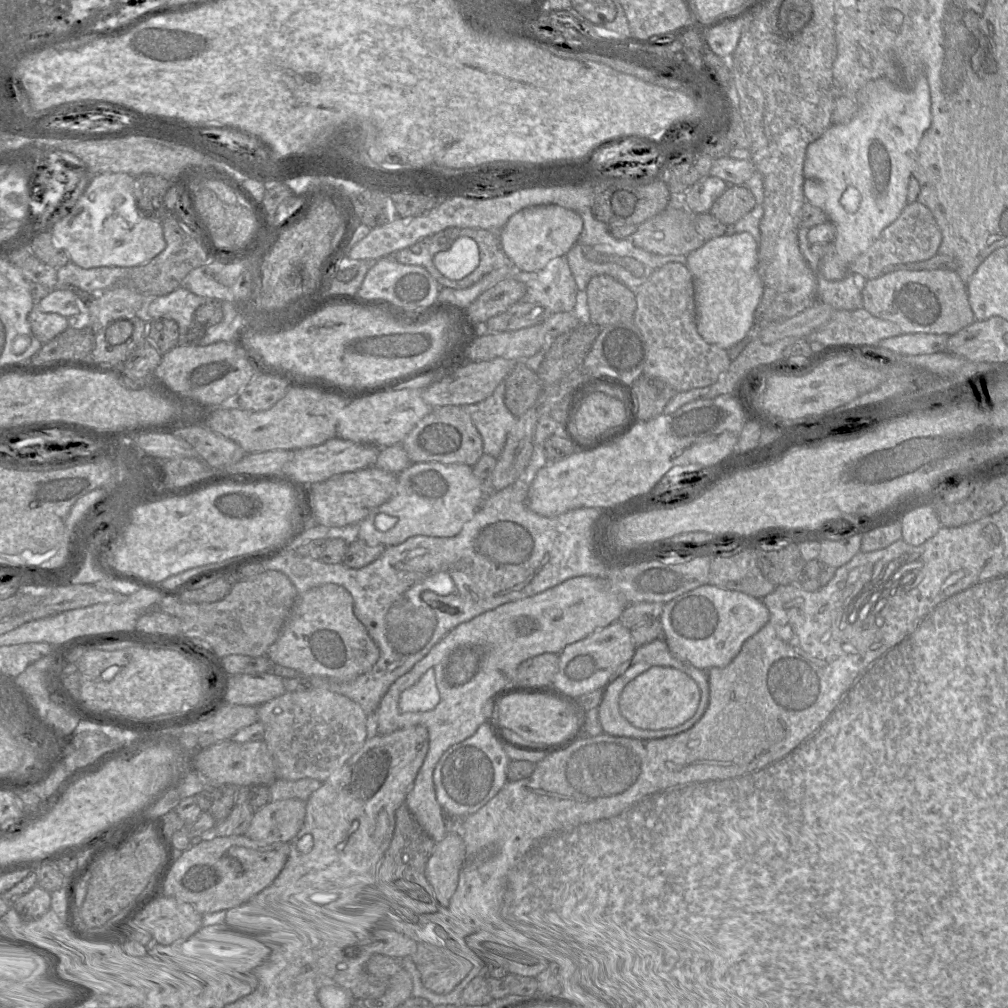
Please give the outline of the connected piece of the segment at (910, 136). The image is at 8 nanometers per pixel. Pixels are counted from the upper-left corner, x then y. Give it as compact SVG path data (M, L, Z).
M921 74L910 89L900 88L886 78L871 80L853 96L859 106L855 117L845 124L831 125L820 138L809 144L803 167L804 196L806 201L823 210L828 216L829 222L833 223L836 228L836 235L832 241L832 252L827 253L819 261L819 273L825 279L831 281L838 281L845 278L850 272L851 263L865 252L880 236L883 230L896 221L903 212L907 205L907 189L910 177L912 176L914 161L918 157L919 144L924 133L932 123L930 88L925 74Z

